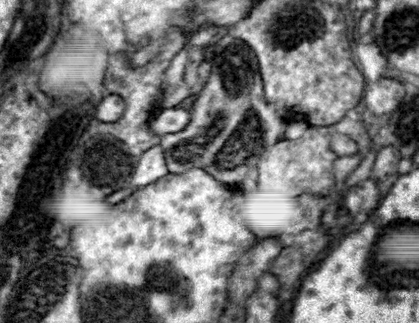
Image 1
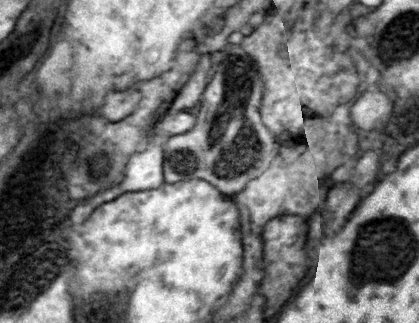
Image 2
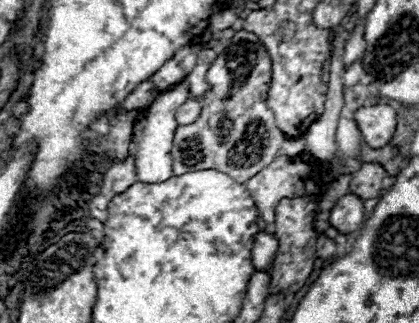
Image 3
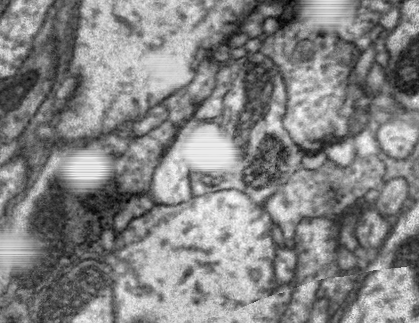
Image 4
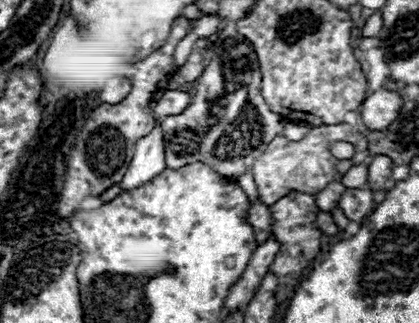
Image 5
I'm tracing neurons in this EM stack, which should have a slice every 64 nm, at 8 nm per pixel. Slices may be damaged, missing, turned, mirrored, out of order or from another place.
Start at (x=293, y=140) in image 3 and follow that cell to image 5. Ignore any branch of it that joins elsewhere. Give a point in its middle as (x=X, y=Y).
(x=294, y=132)

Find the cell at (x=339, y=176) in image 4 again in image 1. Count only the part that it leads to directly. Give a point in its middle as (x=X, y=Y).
(x=291, y=169)

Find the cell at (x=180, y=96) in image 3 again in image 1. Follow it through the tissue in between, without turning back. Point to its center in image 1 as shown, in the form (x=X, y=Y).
(x=152, y=167)

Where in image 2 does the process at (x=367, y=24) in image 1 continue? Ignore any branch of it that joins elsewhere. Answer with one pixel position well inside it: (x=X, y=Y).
(x=364, y=29)

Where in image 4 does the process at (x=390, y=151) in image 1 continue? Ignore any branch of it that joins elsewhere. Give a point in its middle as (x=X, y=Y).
(x=395, y=191)

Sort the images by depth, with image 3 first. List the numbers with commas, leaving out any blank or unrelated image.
3, 4, 2, 5, 1

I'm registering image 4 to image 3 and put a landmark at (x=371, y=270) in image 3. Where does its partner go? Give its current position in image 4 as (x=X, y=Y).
(x=416, y=282)

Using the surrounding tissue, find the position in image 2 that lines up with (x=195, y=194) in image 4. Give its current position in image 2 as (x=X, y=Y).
(x=167, y=183)

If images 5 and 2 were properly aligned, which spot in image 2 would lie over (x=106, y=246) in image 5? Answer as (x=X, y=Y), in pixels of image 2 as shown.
(x=96, y=253)

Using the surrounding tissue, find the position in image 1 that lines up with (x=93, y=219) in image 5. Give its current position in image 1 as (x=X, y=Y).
(x=95, y=229)

